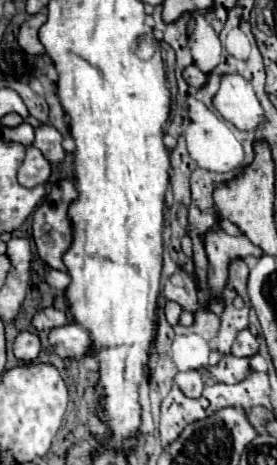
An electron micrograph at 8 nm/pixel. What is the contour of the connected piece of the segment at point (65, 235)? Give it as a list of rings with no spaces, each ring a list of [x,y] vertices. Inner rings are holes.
[[[60,180],[58,184],[54,184],[52,192],[46,196],[46,200],[34,212],[34,224],[32,224],[34,232],[32,232],[32,236],[34,236],[38,254],[50,268],[60,270],[60,272],[66,272],[66,266],[62,262],[62,254],[72,244],[72,222],[68,218],[68,208],[76,198],[78,198],[78,192],[74,188],[74,182],[72,180]]]

